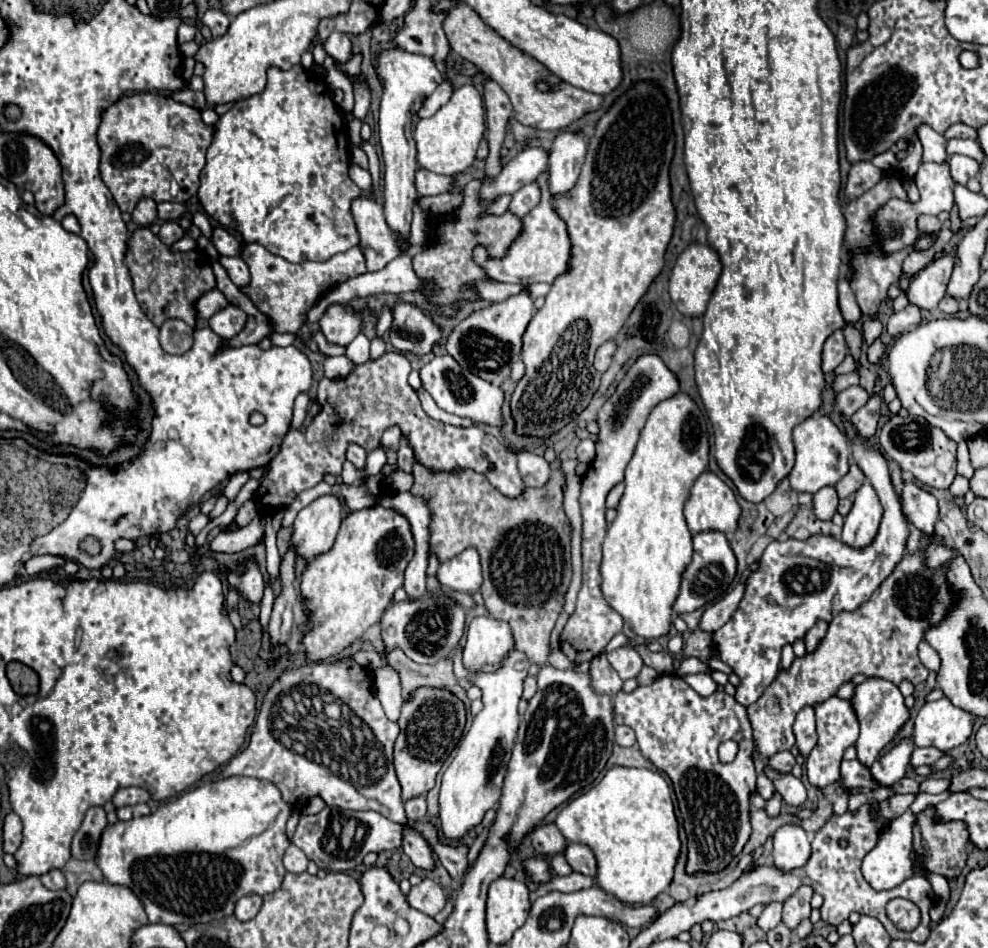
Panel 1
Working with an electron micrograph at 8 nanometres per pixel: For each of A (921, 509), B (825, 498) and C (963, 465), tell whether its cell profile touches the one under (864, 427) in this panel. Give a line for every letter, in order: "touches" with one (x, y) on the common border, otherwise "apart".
A: apart
B: apart
C: apart

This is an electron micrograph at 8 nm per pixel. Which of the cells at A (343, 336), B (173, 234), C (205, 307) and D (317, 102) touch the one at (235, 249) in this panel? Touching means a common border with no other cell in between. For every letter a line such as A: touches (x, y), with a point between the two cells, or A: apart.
A: apart
B: apart
C: apart
D: touches (233, 233)

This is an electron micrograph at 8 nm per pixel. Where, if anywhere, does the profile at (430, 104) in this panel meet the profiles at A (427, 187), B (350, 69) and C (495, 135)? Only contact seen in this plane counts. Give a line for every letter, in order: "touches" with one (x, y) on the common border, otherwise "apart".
A: apart
B: apart
C: apart

